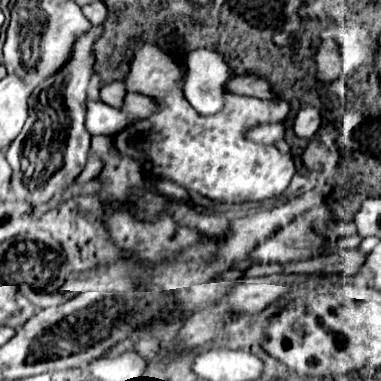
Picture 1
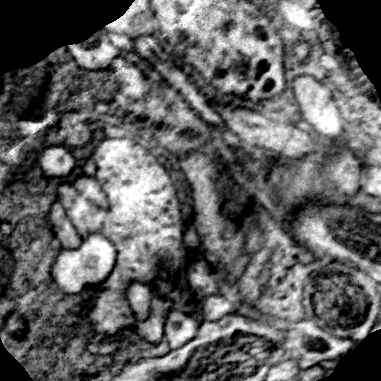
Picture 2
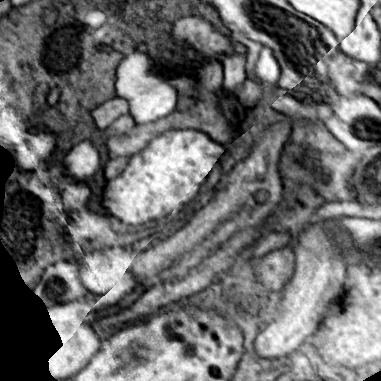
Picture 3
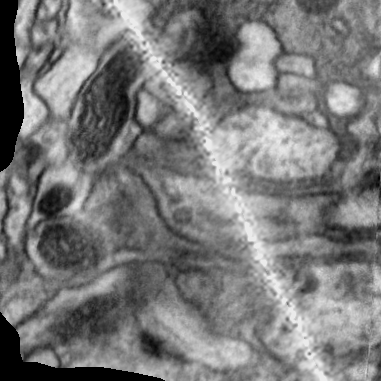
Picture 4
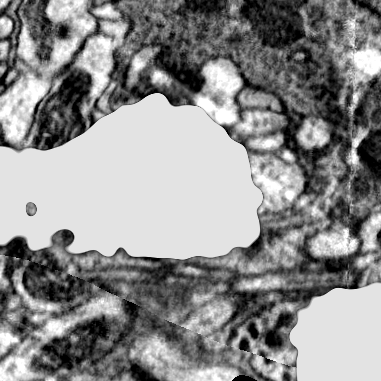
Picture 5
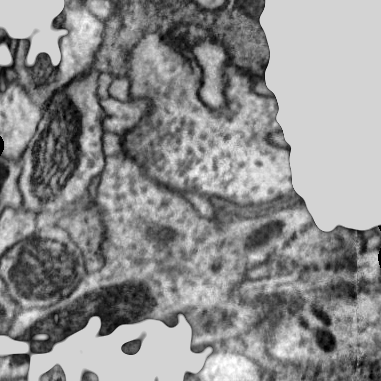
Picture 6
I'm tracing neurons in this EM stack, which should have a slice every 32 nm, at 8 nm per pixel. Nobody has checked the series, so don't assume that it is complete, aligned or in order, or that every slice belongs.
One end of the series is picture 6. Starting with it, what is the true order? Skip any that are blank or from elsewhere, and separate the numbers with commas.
6, 1, 2, 5, 4, 3

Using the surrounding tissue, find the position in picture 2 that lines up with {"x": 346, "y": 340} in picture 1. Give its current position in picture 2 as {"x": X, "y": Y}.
{"x": 224, "y": 21}

